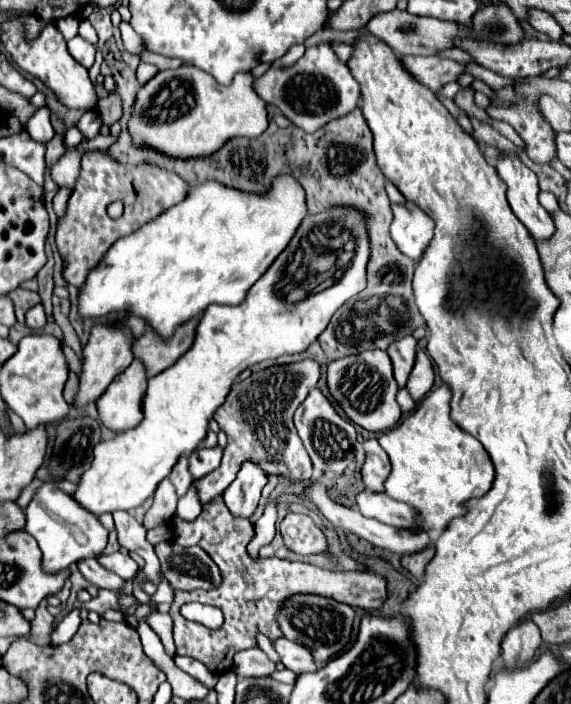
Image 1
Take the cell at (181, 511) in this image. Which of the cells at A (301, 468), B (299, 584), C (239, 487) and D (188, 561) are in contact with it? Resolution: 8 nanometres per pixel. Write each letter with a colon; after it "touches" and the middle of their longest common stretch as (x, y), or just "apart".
A: touches (197, 495)
B: touches (193, 519)
C: apart
D: apart

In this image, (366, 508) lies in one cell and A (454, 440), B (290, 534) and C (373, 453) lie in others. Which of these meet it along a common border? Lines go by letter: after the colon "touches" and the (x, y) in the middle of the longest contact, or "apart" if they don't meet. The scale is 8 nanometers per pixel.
A: touches (404, 503)
B: apart
C: touches (376, 491)

